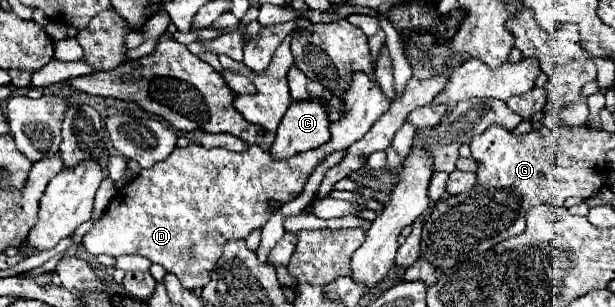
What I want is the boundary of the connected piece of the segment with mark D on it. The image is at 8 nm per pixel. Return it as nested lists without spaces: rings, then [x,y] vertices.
[[[354,72],[350,88],[344,92],[344,116],[338,122],[332,122],[330,142],[312,152],[300,152],[288,160],[274,160],[272,154],[264,152],[256,144],[248,146],[248,150],[244,152],[230,152],[226,148],[208,150],[202,144],[188,144],[186,148],[176,148],[166,160],[156,162],[148,170],[142,170],[138,176],[134,176],[126,186],[122,186],[116,192],[104,216],[94,224],[92,230],[84,234],[82,244],[94,256],[100,254],[108,254],[114,258],[122,254],[146,256],[150,262],[162,264],[166,272],[180,276],[184,288],[194,290],[196,276],[200,274],[206,276],[206,272],[210,272],[216,266],[216,260],[222,256],[222,246],[226,244],[226,240],[246,238],[252,230],[262,228],[270,218],[270,208],[268,208],[270,200],[282,204],[294,200],[302,192],[316,164],[324,160],[324,154],[350,148],[388,110],[388,104],[390,100],[382,92],[376,80],[372,80],[366,72]]]

